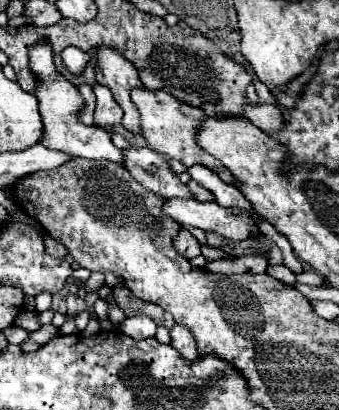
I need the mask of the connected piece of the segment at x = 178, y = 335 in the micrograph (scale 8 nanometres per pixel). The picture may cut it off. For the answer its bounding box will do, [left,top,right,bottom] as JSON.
[169,324,199,362]

